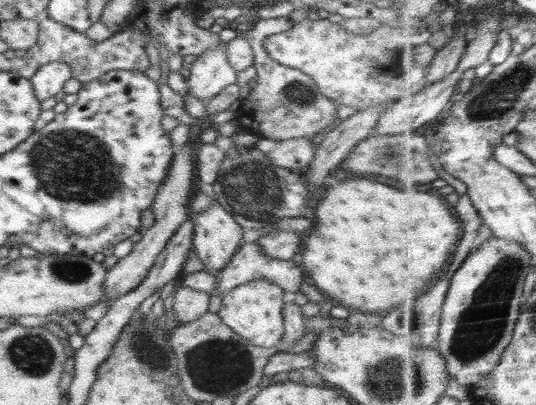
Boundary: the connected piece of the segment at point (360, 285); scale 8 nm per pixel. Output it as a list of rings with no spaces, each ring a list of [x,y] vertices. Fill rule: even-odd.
[[[363,178],[343,180],[339,186],[327,188],[317,204],[315,220],[315,228],[301,245],[297,259],[311,276],[314,286],[325,297],[335,298],[352,312],[381,312],[387,319],[395,306],[425,296],[431,290],[433,280],[443,276],[461,240],[463,228],[441,196],[419,190],[401,192]]]

